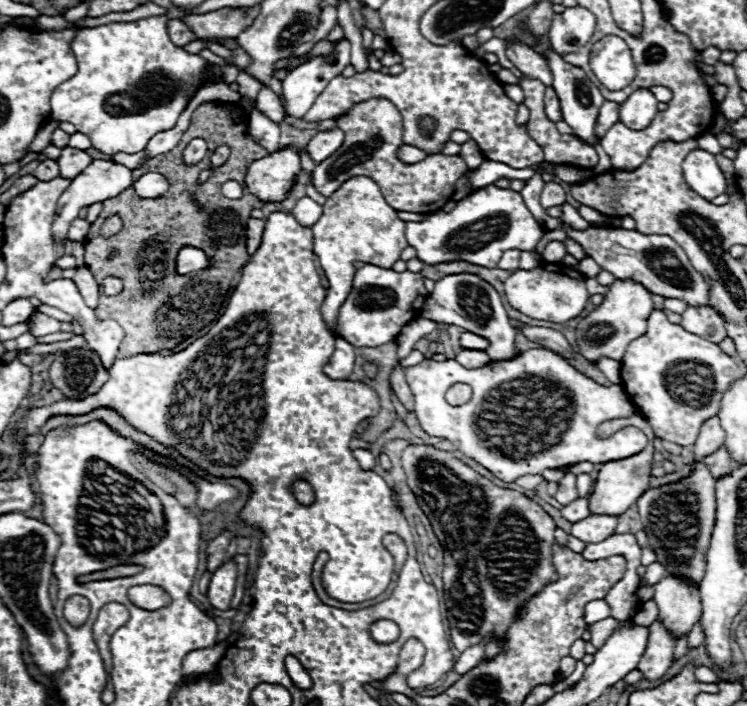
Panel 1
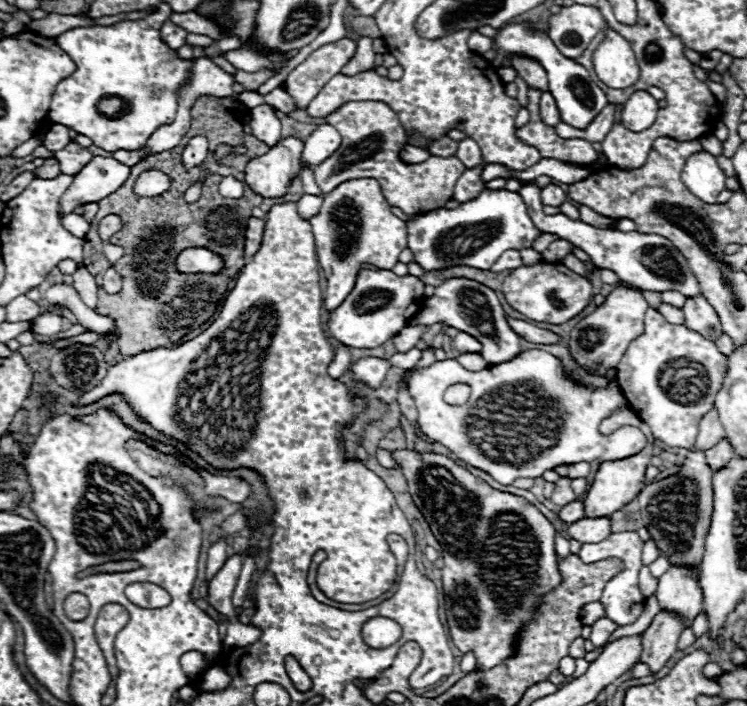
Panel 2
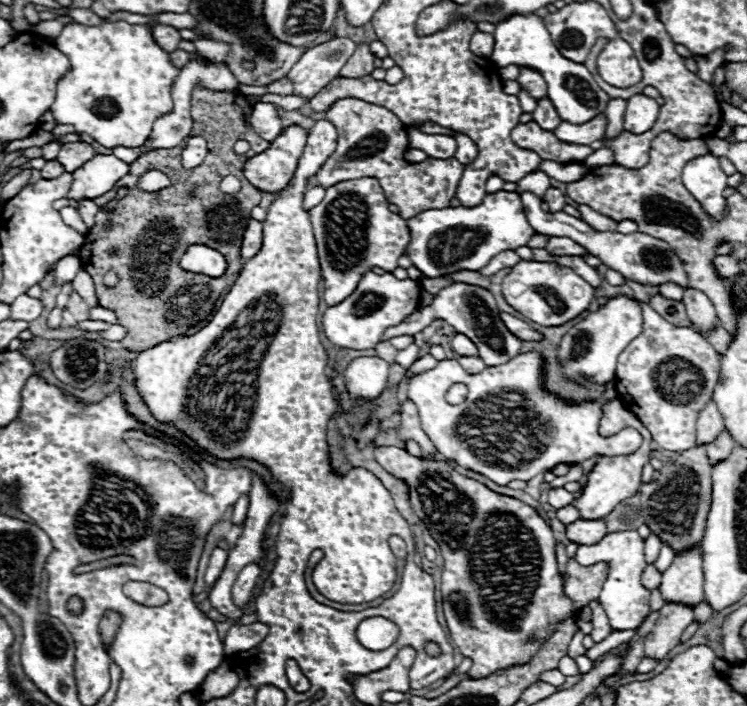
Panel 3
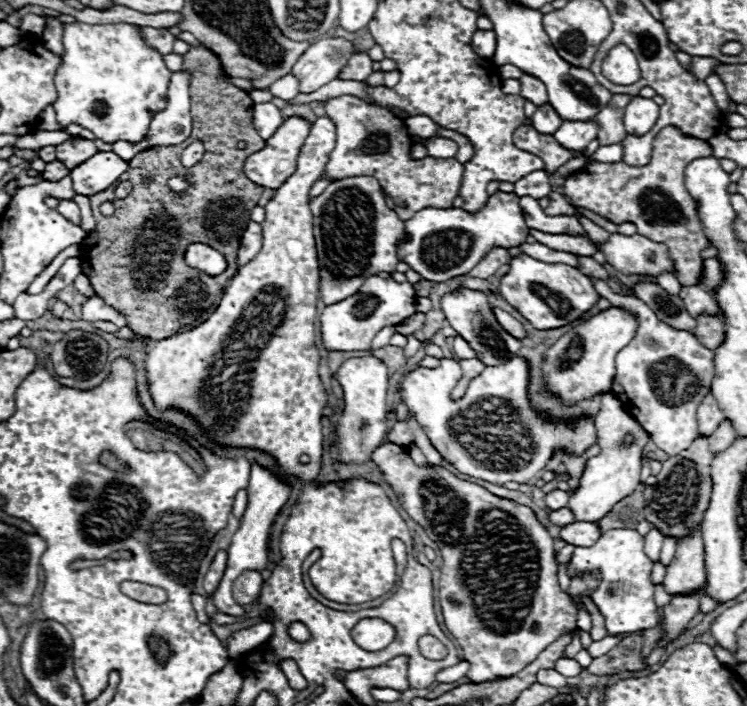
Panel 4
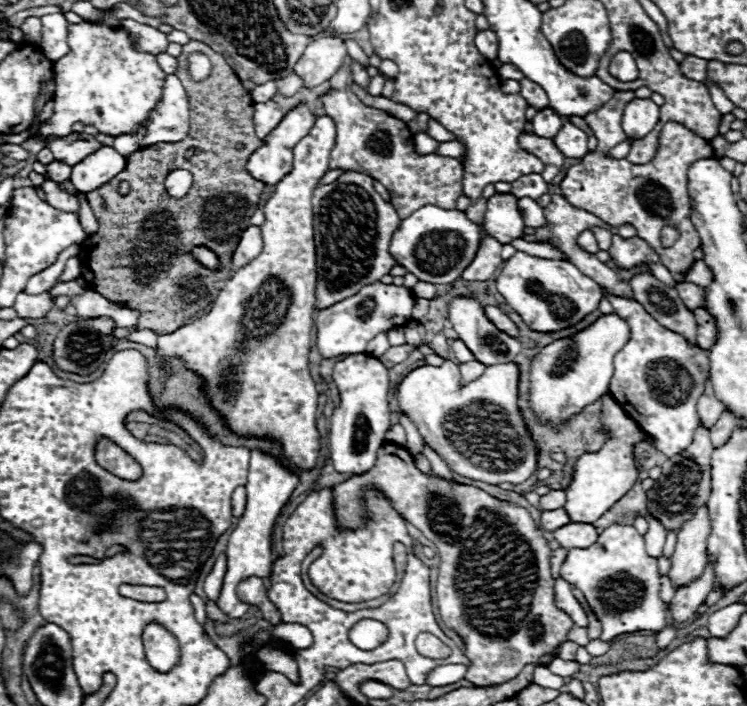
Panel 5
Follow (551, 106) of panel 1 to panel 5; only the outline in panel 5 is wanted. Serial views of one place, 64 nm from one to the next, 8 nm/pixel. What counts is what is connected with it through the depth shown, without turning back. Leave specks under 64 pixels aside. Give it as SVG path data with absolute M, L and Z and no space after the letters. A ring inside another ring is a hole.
M544 108L542 112L536 112L536 116L532 118L532 128L536 136L554 136L560 132L562 128L562 118L558 116L558 112L554 112L552 108Z

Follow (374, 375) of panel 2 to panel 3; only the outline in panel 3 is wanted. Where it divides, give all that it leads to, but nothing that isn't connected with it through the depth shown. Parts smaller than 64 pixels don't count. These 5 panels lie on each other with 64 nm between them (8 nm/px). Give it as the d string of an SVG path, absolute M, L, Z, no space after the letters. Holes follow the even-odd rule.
M376 356L354 358L342 372L352 400L376 402L388 384L388 362Z

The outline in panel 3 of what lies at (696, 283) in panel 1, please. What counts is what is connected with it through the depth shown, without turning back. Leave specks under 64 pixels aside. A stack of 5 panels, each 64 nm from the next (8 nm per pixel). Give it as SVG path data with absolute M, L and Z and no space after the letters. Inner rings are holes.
M524 192L520 198L522 198L522 206L526 208L526 216L530 220L530 226L538 234L570 236L572 240L582 244L590 254L598 256L602 260L602 264L620 272L624 278L630 278L630 280L636 280L636 282L648 284L648 286L658 286L662 282L676 282L682 288L688 288L688 278L686 278L686 272L682 268L682 262L678 260L678 256L670 250L670 246L666 242L662 242L658 238L652 238L648 234L642 234L642 232L634 232L634 234L594 232L580 218L574 218L574 216L568 216L568 214L544 214L544 210L540 208L542 200L538 196L534 196L532 192Z

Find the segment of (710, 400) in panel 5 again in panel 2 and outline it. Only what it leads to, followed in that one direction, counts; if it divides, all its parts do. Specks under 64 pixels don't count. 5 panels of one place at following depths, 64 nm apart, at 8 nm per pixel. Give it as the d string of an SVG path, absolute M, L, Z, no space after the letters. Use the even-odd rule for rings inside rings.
M712 408L708 412L708 416L702 416L702 420L700 420L700 432L696 436L696 446L694 448L696 450L708 450L714 444L718 444L724 436L726 434L724 434L724 428L718 420L718 412L716 412L716 408Z

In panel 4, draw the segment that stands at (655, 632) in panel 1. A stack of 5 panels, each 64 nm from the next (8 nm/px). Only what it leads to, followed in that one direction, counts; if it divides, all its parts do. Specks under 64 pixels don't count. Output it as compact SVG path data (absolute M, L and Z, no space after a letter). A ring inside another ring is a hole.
M704 586L698 592L690 592L686 596L674 596L670 604L662 608L662 636L674 640L694 618L700 606L700 596L704 594Z

